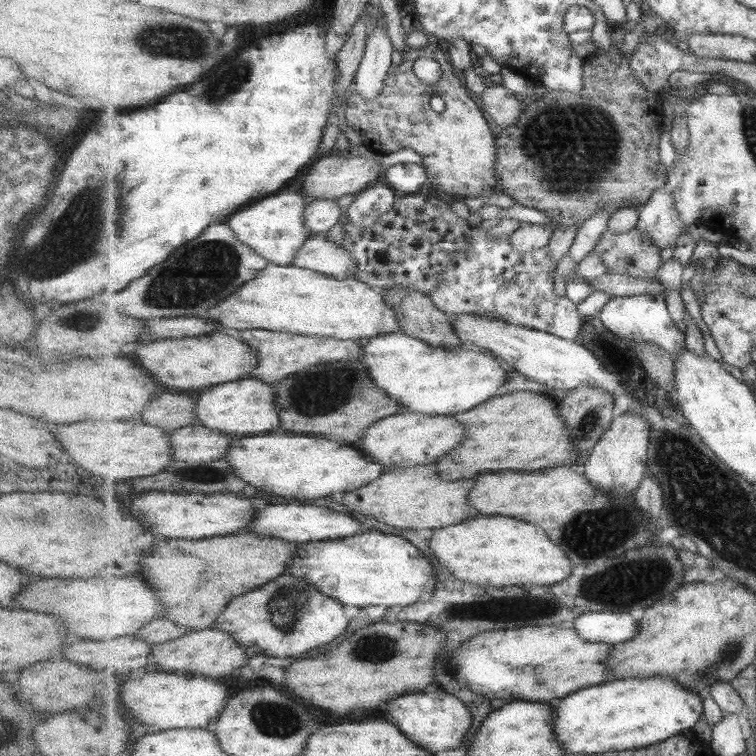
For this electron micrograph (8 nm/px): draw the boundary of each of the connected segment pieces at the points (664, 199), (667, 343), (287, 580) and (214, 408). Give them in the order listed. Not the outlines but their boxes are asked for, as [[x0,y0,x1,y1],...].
[[635,186,728,251],[600,294,686,356],[214,572,351,658],[196,376,280,439]]

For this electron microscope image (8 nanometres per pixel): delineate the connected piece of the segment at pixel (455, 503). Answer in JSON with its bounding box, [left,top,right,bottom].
[340,463,477,533]

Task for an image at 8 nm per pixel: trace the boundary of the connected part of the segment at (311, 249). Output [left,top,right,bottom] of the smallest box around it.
[292,232,357,279]

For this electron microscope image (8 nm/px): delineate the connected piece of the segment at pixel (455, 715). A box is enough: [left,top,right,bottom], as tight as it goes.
[387,692,471,755]

